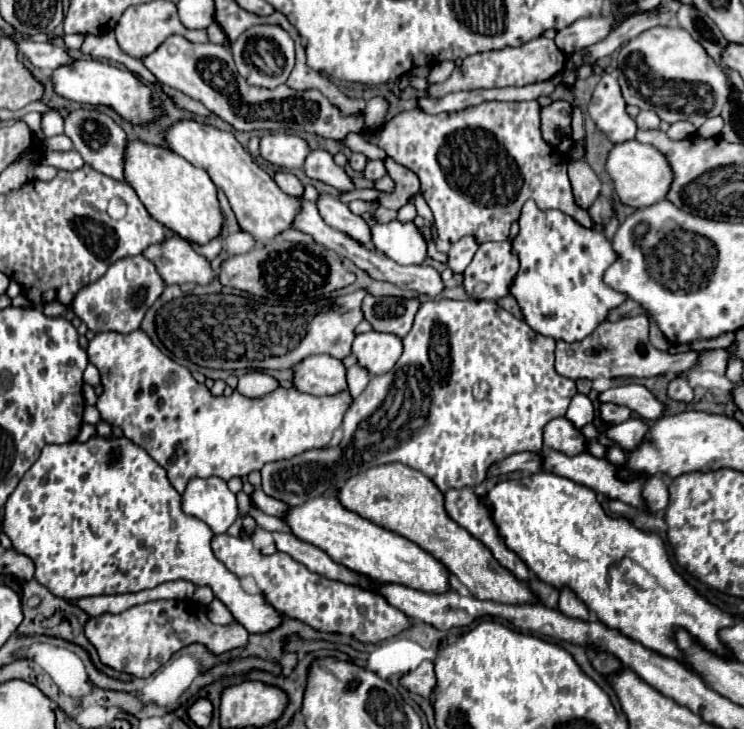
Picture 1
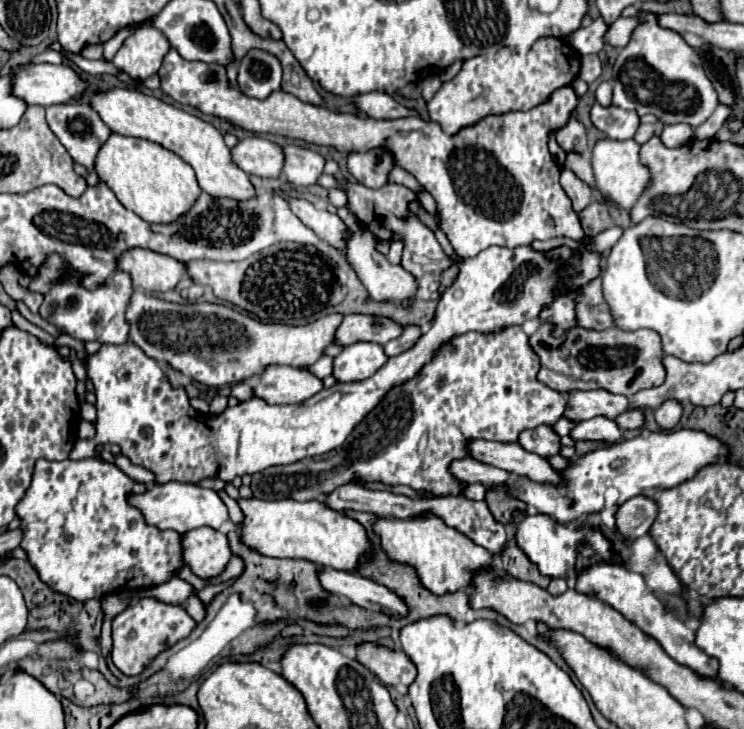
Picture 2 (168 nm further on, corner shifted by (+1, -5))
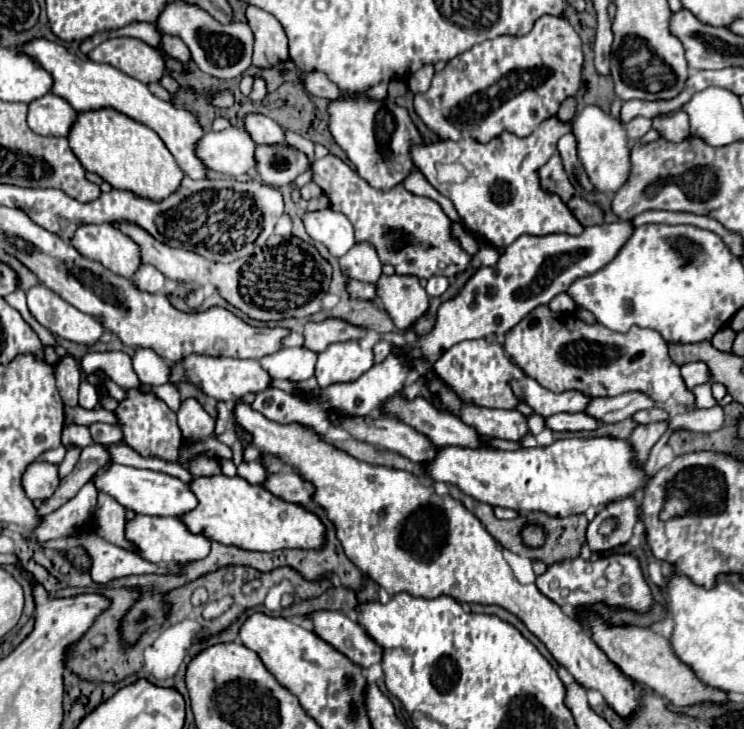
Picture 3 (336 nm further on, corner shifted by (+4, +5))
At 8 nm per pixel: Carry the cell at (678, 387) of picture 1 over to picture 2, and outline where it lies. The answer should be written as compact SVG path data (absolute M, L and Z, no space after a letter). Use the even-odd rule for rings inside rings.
M666 400L666 404L662 404L662 408L656 408L654 416L662 428L670 430L682 418L682 404L674 404L674 400Z

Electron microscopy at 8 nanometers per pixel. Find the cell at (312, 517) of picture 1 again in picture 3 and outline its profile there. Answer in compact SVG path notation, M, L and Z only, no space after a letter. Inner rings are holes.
M195 476L187 486L195 490L199 506L191 514L183 514L181 522L193 534L207 534L207 538L239 546L243 550L275 552L283 548L321 548L323 546L323 522L297 504L275 498L261 486L251 486L239 476Z

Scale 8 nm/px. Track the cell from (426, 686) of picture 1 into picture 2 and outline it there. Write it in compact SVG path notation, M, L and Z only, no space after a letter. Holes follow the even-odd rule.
M378 644L358 646L358 662L370 668L386 686L408 688L418 676L410 656L406 656L404 652L388 650Z

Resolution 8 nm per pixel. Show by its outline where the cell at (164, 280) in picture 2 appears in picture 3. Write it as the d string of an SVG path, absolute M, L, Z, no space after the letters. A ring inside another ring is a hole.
M83 224L69 238L69 244L85 258L99 262L117 276L129 278L141 266L139 248L117 228L107 224Z

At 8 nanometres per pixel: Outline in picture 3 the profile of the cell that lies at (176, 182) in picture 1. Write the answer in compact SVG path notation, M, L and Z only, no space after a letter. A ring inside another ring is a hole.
M113 108L77 112L67 140L85 170L99 174L117 190L131 190L143 198L163 200L177 190L183 178L181 168L161 138L151 128Z

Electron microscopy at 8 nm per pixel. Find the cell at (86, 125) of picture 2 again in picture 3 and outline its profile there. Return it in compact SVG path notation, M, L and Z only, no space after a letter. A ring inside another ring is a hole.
M45 94L35 102L29 102L27 124L33 132L43 136L67 136L77 112L55 94Z

